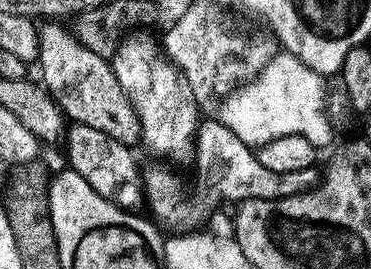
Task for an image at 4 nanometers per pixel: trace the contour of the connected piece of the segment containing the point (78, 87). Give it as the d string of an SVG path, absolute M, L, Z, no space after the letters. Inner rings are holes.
M73 33L62 40L44 38L44 42L38 42L36 66L42 69L41 85L45 86L55 104L71 123L79 122L79 127L104 132L112 136L112 140L120 140L125 146L133 147L139 141L142 129L138 124L138 113L130 103L130 95L115 76L113 65L107 59L96 56L96 52L92 52L84 44L80 44Z

